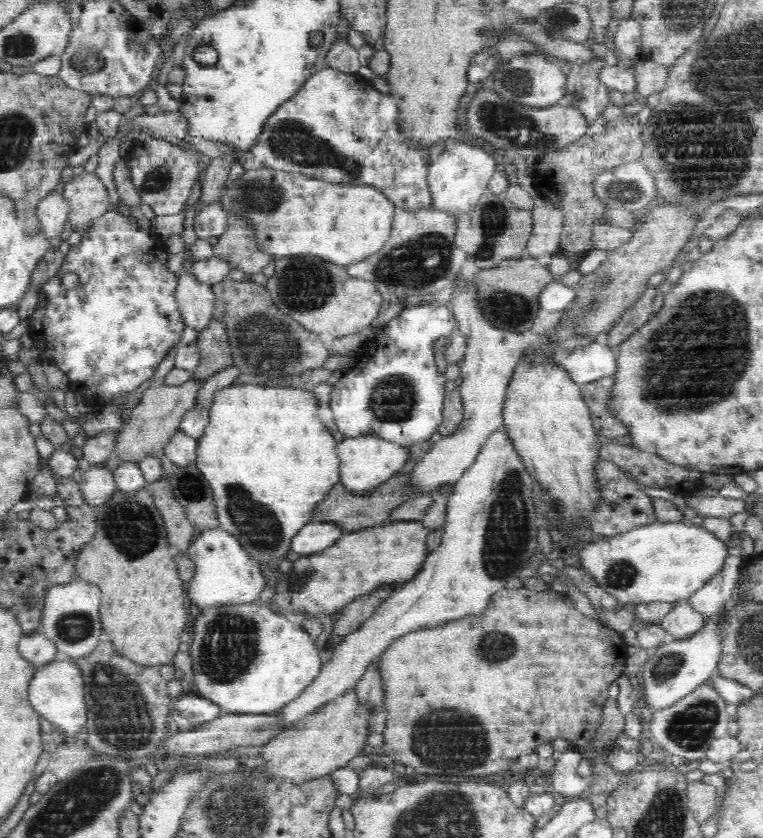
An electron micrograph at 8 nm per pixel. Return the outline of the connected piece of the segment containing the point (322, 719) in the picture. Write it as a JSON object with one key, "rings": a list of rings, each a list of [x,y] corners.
{"rings":[[[355,687],[346,694],[326,702],[316,708],[312,714],[304,716],[290,725],[283,733],[261,746],[260,758],[266,762],[262,770],[275,774],[276,778],[286,779],[292,783],[308,782],[333,770],[346,767],[355,756],[366,748],[368,734],[369,706],[360,704],[356,698]]]}

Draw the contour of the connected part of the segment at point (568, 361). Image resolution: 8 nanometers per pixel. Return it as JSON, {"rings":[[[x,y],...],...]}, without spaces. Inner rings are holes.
{"rings":[[[596,341],[579,346],[563,355],[560,364],[578,385],[594,382],[599,378],[613,376],[616,372],[616,351]]]}

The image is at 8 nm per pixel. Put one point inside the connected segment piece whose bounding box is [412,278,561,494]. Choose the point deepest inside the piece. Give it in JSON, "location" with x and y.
{"location":[491,354]}

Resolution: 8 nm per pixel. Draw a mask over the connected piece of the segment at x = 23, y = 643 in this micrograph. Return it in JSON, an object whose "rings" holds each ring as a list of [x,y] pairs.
{"rings":[[[39,630],[27,633],[18,642],[18,651],[22,658],[40,667],[60,658],[57,646],[48,640]]]}

